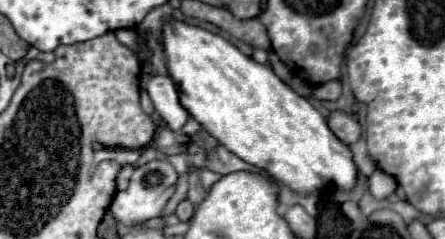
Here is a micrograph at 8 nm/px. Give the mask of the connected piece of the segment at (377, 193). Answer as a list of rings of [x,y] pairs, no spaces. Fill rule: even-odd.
[[[376,169],[374,175],[368,179],[370,185],[370,195],[374,195],[378,201],[384,199],[384,195],[390,195],[392,191],[396,191],[396,179],[392,179],[392,175]],[[386,191],[386,193],[384,193]]]

